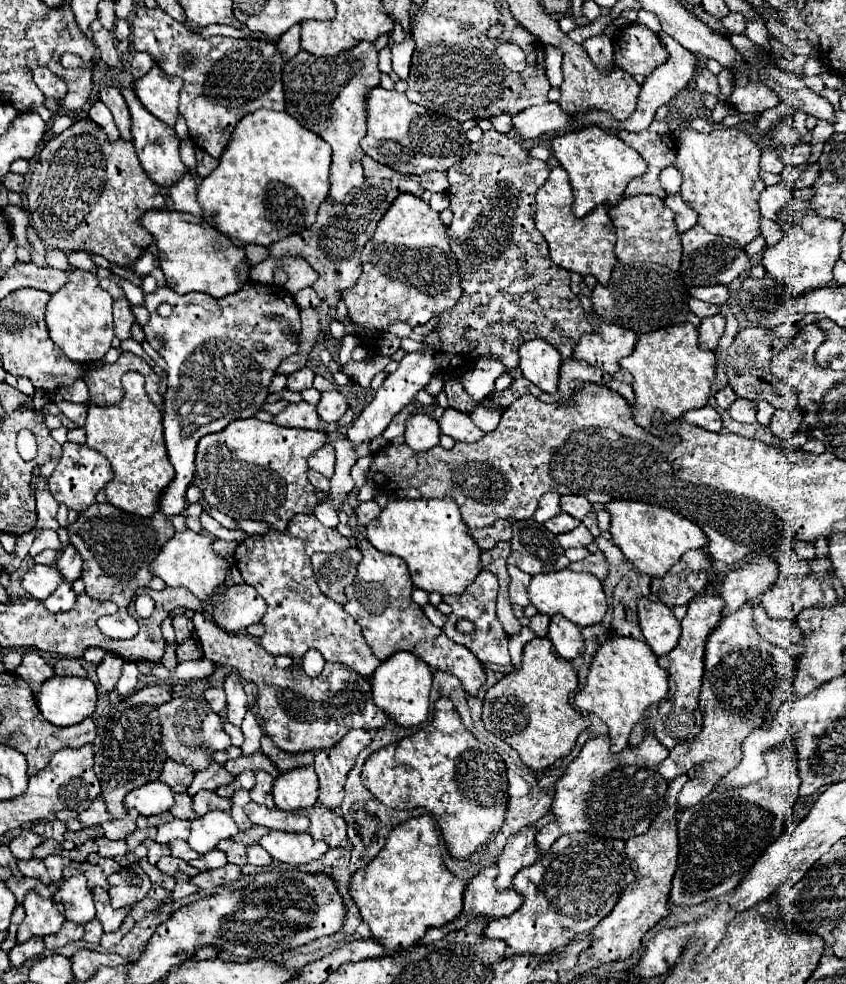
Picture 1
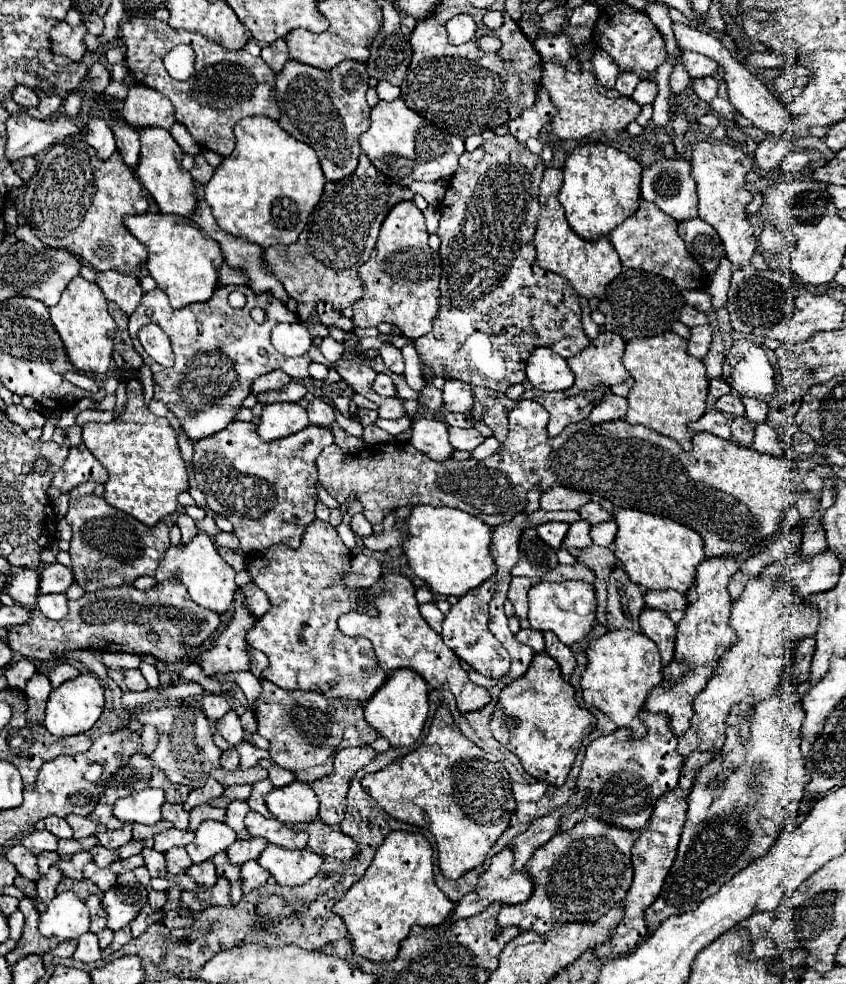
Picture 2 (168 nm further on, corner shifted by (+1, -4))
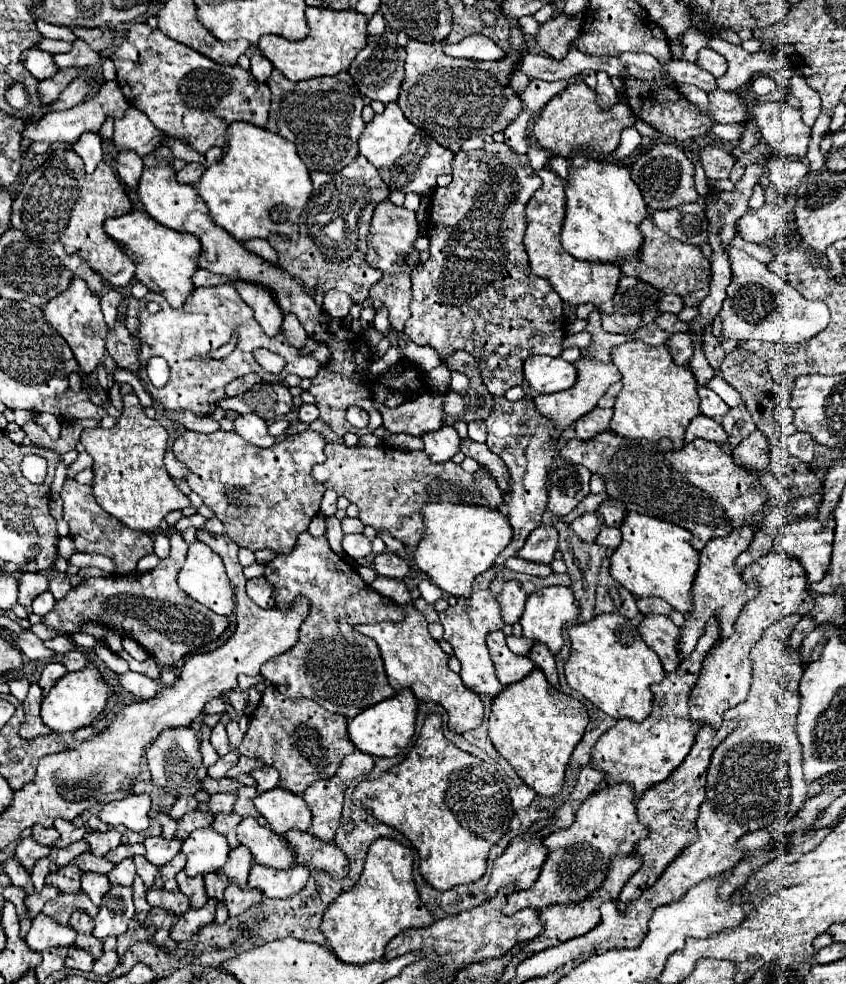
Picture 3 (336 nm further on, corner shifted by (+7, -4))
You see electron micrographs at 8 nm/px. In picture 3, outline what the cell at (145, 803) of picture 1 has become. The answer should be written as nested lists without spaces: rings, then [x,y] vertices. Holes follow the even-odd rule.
[[[129,794],[123,800],[105,804],[101,808],[101,812],[99,812],[99,820],[105,822],[107,826],[123,824],[125,828],[129,828],[133,832],[143,832],[143,830],[147,830],[151,826],[151,820],[147,816],[149,806],[151,806],[149,796]]]

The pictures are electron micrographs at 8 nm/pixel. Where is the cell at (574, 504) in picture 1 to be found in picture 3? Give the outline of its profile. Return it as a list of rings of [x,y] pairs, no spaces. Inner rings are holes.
[[[609,498],[607,502],[603,502],[603,504],[599,506],[597,512],[605,518],[605,526],[615,526],[615,528],[619,528],[619,526],[623,524],[623,518],[625,518],[625,514],[627,514],[627,508],[625,508],[625,504],[623,504],[621,500]]]

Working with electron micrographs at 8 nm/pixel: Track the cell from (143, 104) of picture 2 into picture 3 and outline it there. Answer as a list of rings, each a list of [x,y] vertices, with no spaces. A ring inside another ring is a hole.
[[[131,106],[123,118],[115,120],[113,142],[117,150],[133,150],[143,158],[163,144],[163,134],[153,128],[151,120],[141,110]]]

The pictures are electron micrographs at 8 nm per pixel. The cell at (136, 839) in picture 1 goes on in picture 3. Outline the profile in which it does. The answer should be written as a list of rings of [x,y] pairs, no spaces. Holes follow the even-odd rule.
[[[121,844],[121,846],[113,848],[105,858],[107,858],[109,862],[113,862],[113,864],[119,864],[121,860],[125,860],[125,858],[133,858],[133,856],[137,856],[137,854],[139,854],[139,846]]]

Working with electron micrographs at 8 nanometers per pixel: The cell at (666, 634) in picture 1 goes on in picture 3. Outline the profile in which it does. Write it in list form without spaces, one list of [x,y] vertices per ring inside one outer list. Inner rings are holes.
[[[645,616],[639,624],[639,634],[643,642],[657,652],[663,670],[667,674],[675,672],[679,666],[679,628],[669,616]]]

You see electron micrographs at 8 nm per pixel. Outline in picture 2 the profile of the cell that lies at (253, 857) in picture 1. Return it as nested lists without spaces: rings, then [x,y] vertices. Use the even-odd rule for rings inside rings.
[[[251,860],[251,862],[245,862],[241,866],[241,880],[243,880],[243,892],[247,894],[249,890],[253,888],[259,888],[267,882],[269,878],[269,872],[257,862],[257,860]]]

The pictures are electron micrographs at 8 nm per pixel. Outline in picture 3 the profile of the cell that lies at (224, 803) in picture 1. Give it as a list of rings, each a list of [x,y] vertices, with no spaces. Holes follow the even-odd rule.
[[[203,810],[187,812],[187,814],[179,820],[179,828],[177,828],[175,838],[177,838],[177,840],[185,840],[193,830],[197,830],[197,828],[209,828],[211,822],[213,822],[213,814],[209,814],[209,812],[203,812]]]

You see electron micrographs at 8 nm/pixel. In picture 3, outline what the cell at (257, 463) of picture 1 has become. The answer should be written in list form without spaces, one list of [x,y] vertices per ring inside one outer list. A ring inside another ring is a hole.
[[[217,430],[213,434],[181,434],[173,444],[173,454],[189,468],[187,484],[223,522],[229,540],[253,552],[269,548],[289,554],[297,536],[319,512],[325,488],[311,476],[311,468],[325,460],[323,448],[325,440],[313,430],[285,436],[271,448],[257,448],[235,432]]]

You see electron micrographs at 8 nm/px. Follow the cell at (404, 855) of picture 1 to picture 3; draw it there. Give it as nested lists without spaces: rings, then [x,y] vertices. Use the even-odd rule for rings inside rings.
[[[379,838],[367,850],[365,866],[355,888],[337,896],[337,900],[325,910],[321,932],[341,962],[365,964],[381,960],[385,956],[385,946],[399,932],[423,928],[433,922],[433,916],[429,916],[429,910],[421,904],[415,890],[411,850],[395,840]]]

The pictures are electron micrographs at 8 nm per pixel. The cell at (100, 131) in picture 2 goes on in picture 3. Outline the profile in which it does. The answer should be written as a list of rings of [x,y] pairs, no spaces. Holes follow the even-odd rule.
[[[83,134],[75,144],[73,152],[77,152],[83,162],[85,162],[85,172],[91,174],[97,164],[103,160],[103,150],[101,150],[101,136],[99,134]]]

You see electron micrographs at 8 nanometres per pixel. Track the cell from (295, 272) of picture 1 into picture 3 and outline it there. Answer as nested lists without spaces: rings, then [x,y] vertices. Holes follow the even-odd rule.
[[[287,314],[283,320],[283,328],[285,328],[285,338],[289,344],[293,344],[295,348],[303,348],[307,342],[307,334],[303,330],[303,326],[299,324],[299,320],[293,314]]]

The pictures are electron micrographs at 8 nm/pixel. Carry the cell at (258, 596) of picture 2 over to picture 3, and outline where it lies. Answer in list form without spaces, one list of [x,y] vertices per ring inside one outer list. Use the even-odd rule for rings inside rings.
[[[263,576],[247,580],[247,594],[261,608],[273,608],[275,606],[275,588]]]

